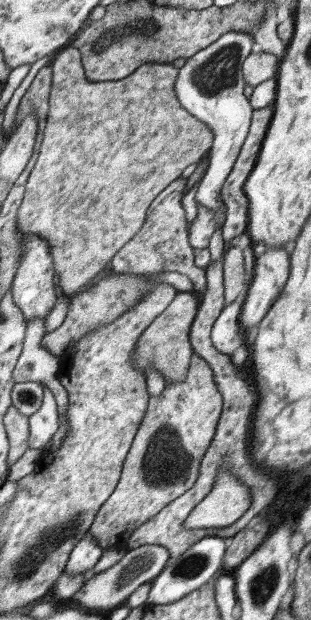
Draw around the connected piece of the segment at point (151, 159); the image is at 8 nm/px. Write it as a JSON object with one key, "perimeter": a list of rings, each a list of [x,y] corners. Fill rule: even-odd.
{"perimeter":[[[71,46],[58,52],[57,57],[49,65],[52,68],[52,84],[47,120],[43,129],[43,141],[41,141],[41,147],[39,147],[39,155],[37,155],[35,166],[28,176],[17,223],[21,233],[39,234],[48,241],[57,273],[56,281],[59,282],[63,292],[67,296],[71,296],[85,283],[88,283],[89,280],[98,276],[98,273],[102,272],[102,269],[109,265],[112,256],[142,228],[151,200],[156,198],[165,186],[171,184],[173,180],[177,180],[189,164],[198,164],[205,158],[212,147],[214,136],[211,128],[204,122],[201,122],[201,120],[191,116],[190,112],[183,108],[181,103],[179,103],[179,99],[175,97],[175,78],[179,74],[179,69],[172,62],[143,64],[143,66],[140,66],[136,71],[133,71],[129,76],[121,80],[91,82],[85,76],[80,51],[78,48]],[[63,176],[91,176],[95,182],[101,184],[101,192],[95,194],[95,196],[87,196],[83,190],[79,190],[79,184],[63,184]]]}

